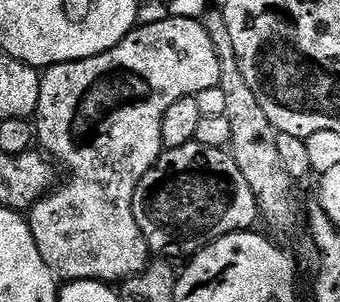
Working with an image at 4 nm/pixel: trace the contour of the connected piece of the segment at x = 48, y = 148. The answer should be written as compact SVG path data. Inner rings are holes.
M164 16L164 21L155 21L152 25L136 27L130 35L121 39L117 47L105 51L101 55L93 55L89 59L80 61L66 61L60 65L52 65L41 77L41 99L37 99L37 111L33 118L35 135L44 154L50 155L58 164L67 168L67 182L60 184L54 191L47 193L42 200L36 201L29 210L29 224L31 234L37 243L37 251L41 251L41 259L49 267L49 271L60 282L68 281L102 281L104 283L122 283L133 275L145 271L152 264L153 254L145 235L141 235L141 227L137 227L137 219L133 215L133 195L141 183L141 179L159 161L159 156L165 152L161 139L161 123L165 119L165 111L177 103L177 99L194 97L201 91L220 88L219 80L222 77L221 63L218 52L210 38L202 20L193 17Z

